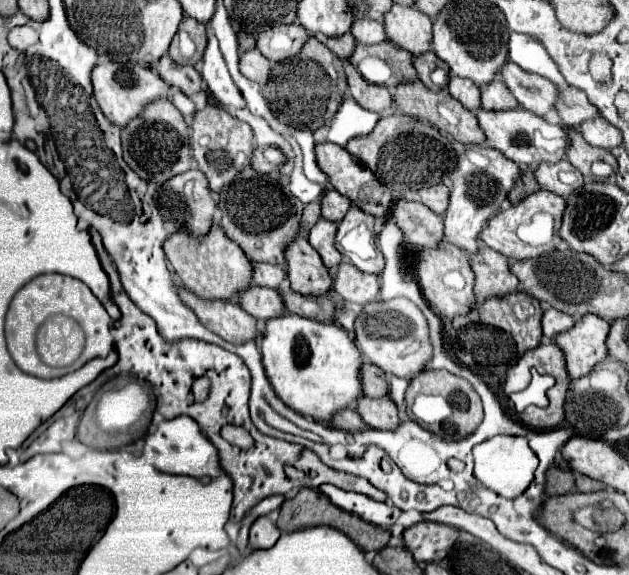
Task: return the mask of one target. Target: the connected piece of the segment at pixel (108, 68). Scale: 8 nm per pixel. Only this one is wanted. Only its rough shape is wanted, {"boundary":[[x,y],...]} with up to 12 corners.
{"boundary":[[140,64],[92,70],[102,114],[126,126],[170,86]]}

